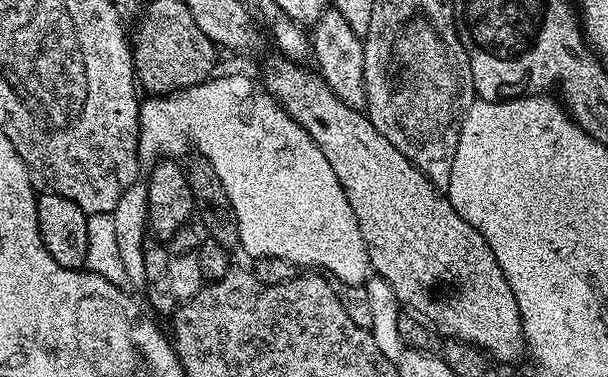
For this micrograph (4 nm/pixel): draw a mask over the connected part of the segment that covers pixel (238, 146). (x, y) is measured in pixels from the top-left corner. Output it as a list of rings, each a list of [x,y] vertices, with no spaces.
[[[225,74],[222,78],[214,76],[207,82],[200,82],[197,86],[192,86],[186,90],[178,90],[172,96],[146,97],[141,102],[141,139],[139,140],[139,148],[137,149],[137,156],[141,159],[142,163],[156,163],[164,155],[161,153],[165,150],[165,138],[174,138],[177,142],[185,142],[190,138],[201,149],[198,151],[208,158],[209,163],[215,168],[215,172],[219,176],[223,188],[227,188],[227,196],[231,200],[233,211],[239,224],[239,236],[241,237],[240,249],[242,251],[246,250],[251,256],[250,259],[285,258],[298,267],[316,268],[318,271],[328,272],[334,279],[342,278],[342,283],[345,286],[364,286],[369,281],[371,277],[369,257],[367,256],[367,248],[363,244],[363,236],[359,232],[359,224],[355,220],[355,212],[351,212],[351,204],[347,204],[347,196],[343,192],[343,188],[339,184],[335,172],[331,172],[331,164],[327,164],[327,156],[323,156],[323,152],[319,152],[315,140],[311,140],[309,133],[269,95],[264,85],[257,83],[256,86],[245,74]]]

